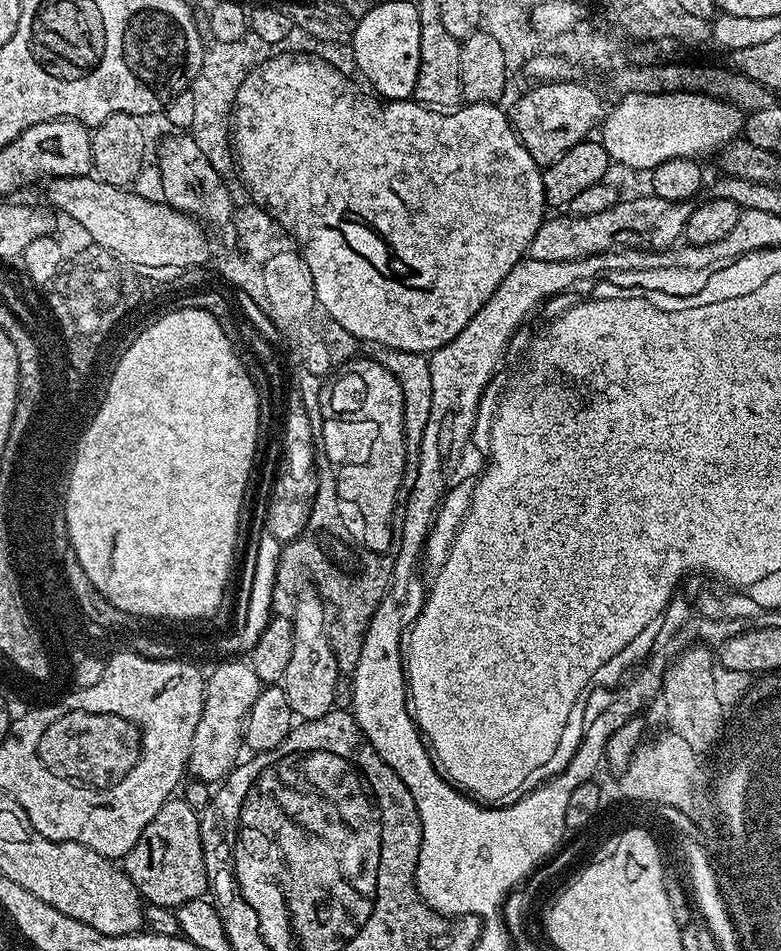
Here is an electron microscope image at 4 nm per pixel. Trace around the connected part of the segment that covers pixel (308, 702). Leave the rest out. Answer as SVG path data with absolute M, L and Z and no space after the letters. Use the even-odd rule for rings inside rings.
M309 590L309 592L301 594L300 601L296 604L296 613L291 613L290 616L294 626L294 654L290 657L290 666L286 666L282 687L292 707L293 717L299 718L301 721L322 718L327 712L333 711L335 684L342 675L339 663L335 658L335 652L328 641L329 625L326 623L326 619L324 620L324 612L326 613L324 601L315 591Z

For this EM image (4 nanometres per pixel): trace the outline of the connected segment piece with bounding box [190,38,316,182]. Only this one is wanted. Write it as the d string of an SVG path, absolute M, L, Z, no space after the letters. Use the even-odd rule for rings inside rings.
M245 38L238 42L226 42L225 44L213 43L205 51L204 61L198 70L191 86L194 94L194 122L190 129L190 135L198 142L198 150L210 158L210 166L219 172L221 177L236 181L240 177L240 156L238 150L234 150L234 124L237 120L238 96L242 92L242 80L244 74L256 72L260 58L270 56L270 62L283 59L304 61L316 59L312 56L312 44L308 40L292 40L292 44L252 44Z

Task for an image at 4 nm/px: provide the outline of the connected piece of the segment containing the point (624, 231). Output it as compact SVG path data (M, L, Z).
M645 194L633 200L617 199L616 203L602 210L602 214L552 214L556 216L549 215L538 226L527 255L538 262L570 262L585 260L603 252L624 250L624 247L649 248L660 254L683 237L686 218L690 218L693 207L690 200L666 202L666 198Z

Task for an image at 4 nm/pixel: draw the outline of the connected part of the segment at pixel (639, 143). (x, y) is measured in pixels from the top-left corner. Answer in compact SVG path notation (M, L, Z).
M626 93L616 105L607 109L602 121L602 143L609 161L625 164L628 168L652 169L666 158L679 156L703 157L703 152L717 149L737 139L743 129L745 113L726 101L701 93Z

